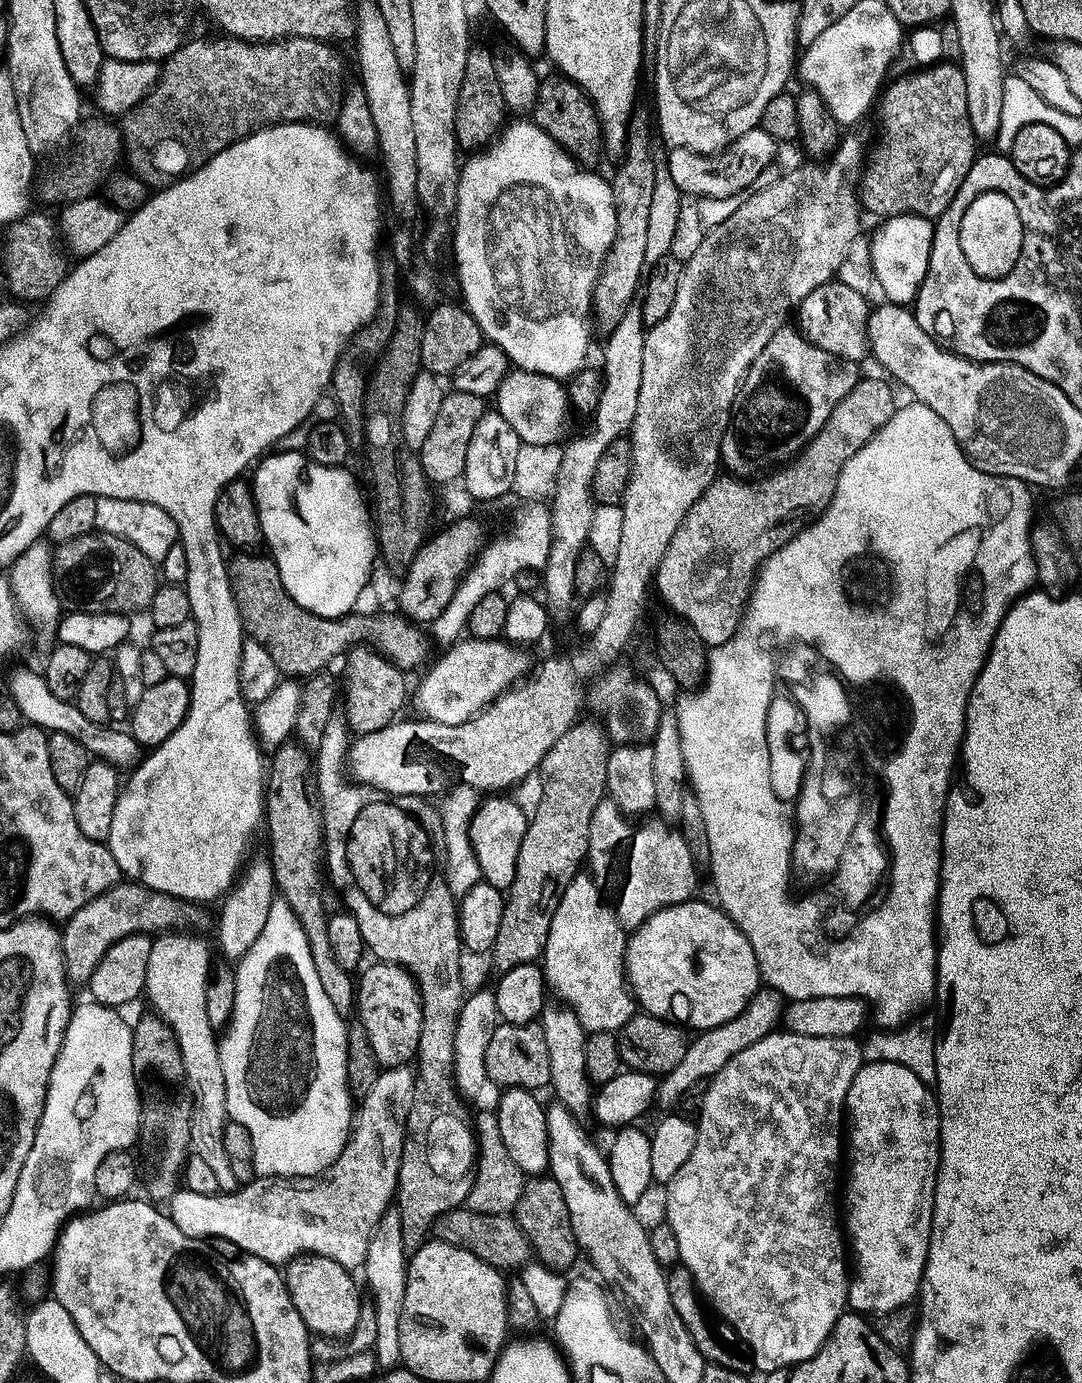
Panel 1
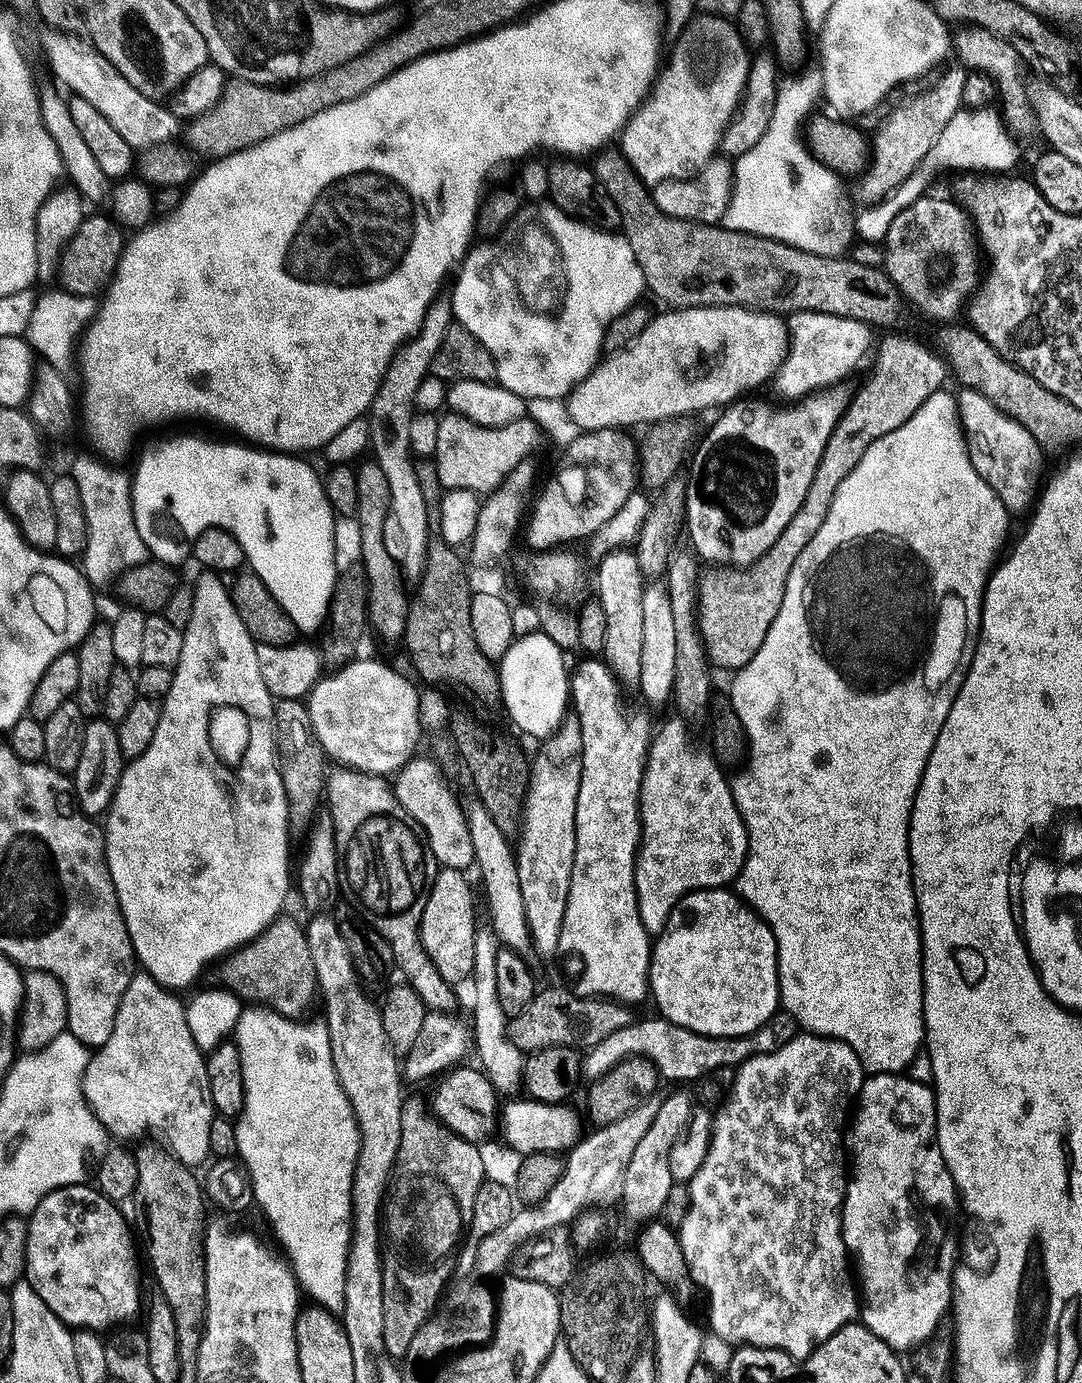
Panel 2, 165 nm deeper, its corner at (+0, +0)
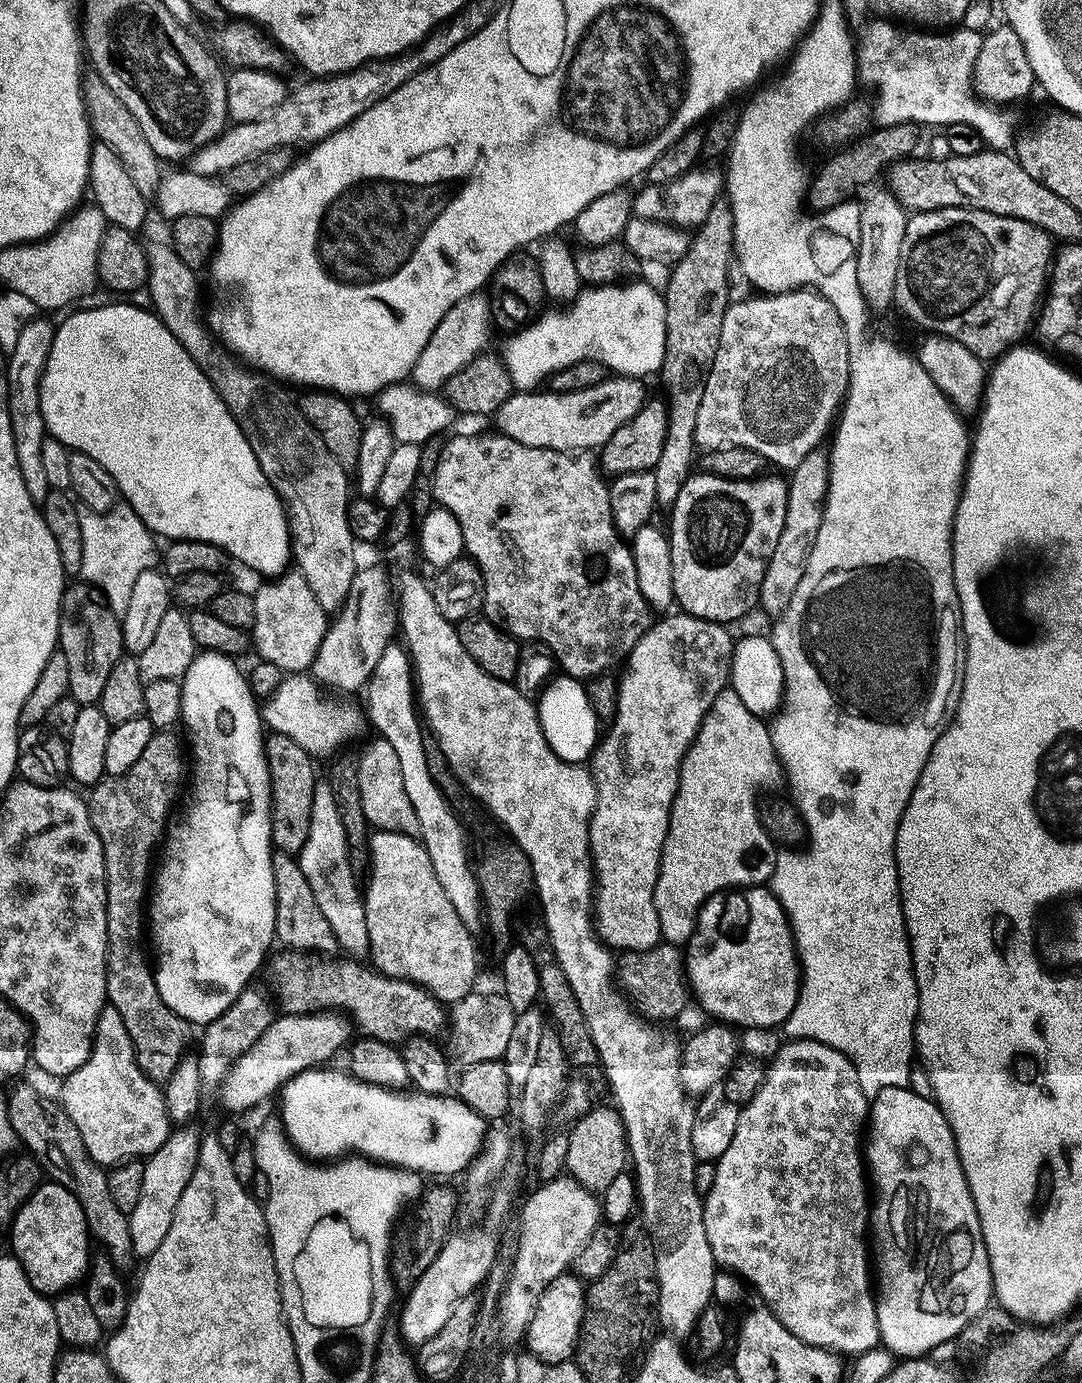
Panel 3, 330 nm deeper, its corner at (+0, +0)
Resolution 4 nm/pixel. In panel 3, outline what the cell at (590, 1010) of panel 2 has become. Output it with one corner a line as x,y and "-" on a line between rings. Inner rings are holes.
661,942
657,948
651,948
645,952
629,952
623,957
618,968
618,984
623,995
630,998
635,1011
643,1019
649,1022
660,1022
656,1020
676,1020
688,1008
688,1000
693,999
690,987
690,973
686,967
686,956
675,944

